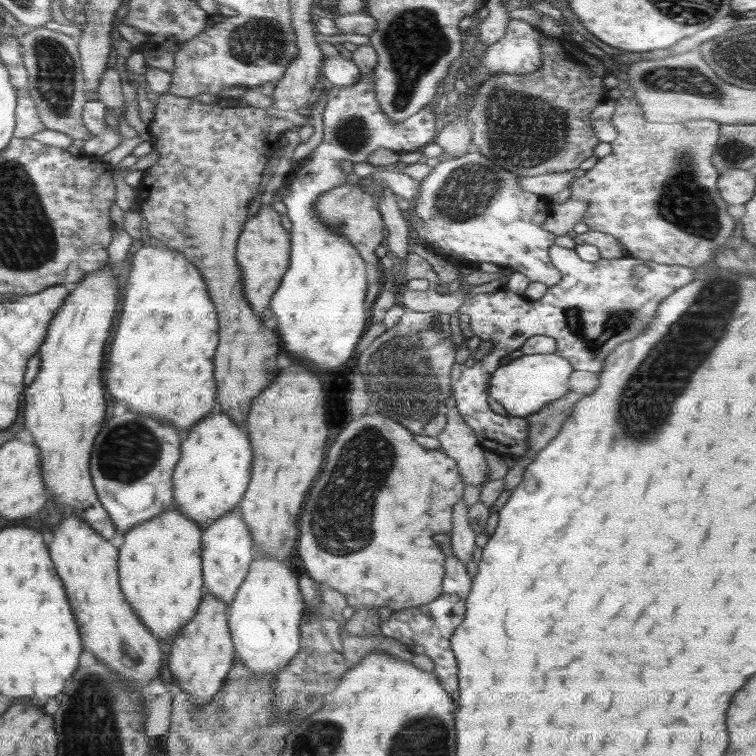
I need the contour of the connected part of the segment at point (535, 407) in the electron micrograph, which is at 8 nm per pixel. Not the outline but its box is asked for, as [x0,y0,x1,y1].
[489,353,574,417]

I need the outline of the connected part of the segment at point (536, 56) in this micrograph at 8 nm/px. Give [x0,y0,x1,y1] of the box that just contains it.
[470,19,548,87]

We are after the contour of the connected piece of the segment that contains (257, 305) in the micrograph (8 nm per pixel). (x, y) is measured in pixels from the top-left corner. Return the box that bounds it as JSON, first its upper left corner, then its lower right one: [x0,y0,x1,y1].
[236,204,291,314]

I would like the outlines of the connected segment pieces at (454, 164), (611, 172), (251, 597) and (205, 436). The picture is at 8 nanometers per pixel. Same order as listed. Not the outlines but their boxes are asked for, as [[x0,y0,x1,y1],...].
[[412,149,562,288],[572,97,736,268],[228,556,305,676],[172,409,252,529]]

